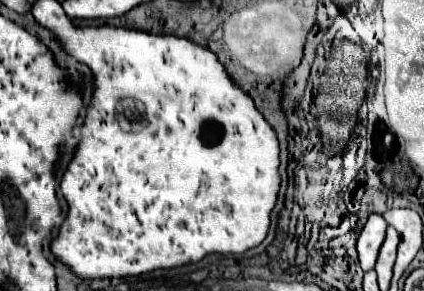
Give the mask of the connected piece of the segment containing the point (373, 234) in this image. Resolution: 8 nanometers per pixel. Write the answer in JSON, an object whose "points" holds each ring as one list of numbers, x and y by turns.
{"points":[[369,215,367,225,363,227,359,241,357,241,357,253,359,253,359,265,363,271,371,271,375,267,379,247,383,245,387,231,387,223,381,215]]}

